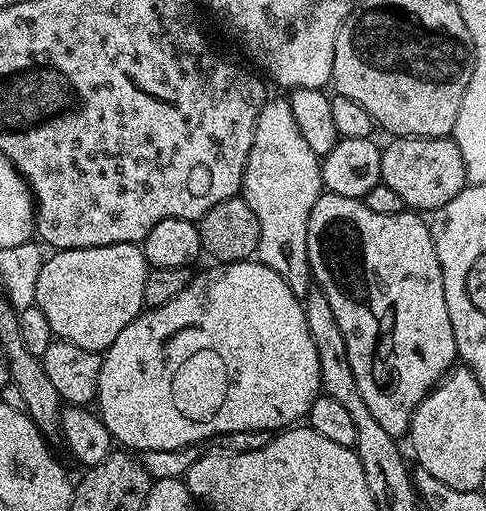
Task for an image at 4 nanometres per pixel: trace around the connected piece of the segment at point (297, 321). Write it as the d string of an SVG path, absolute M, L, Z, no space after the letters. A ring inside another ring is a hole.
M243 259L240 263L221 263L211 265L208 271L192 274L191 279L185 285L185 289L181 295L173 297L173 301L165 301L165 305L161 305L158 309L144 309L140 311L139 316L129 325L125 325L125 329L121 329L121 333L117 336L117 341L113 341L110 349L102 352L103 368L101 369L101 377L99 378L99 397L97 400L97 414L102 419L105 429L109 429L112 440L116 444L122 445L124 448L130 449L135 453L144 451L156 451L157 449L181 449L182 447L190 447L192 445L202 444L204 441L220 435L221 433L237 433L238 431L269 431L272 433L282 432L284 429L290 428L292 425L298 424L300 421L306 420L309 409L313 405L313 401L321 393L319 386L319 366L317 365L317 345L313 345L313 337L309 333L309 325L305 321L305 313L300 296L293 293L293 289L289 289L289 285L285 285L285 281L281 281L281 277L277 277L277 273L273 273L273 269L269 269L264 263L252 261L251 259Z

